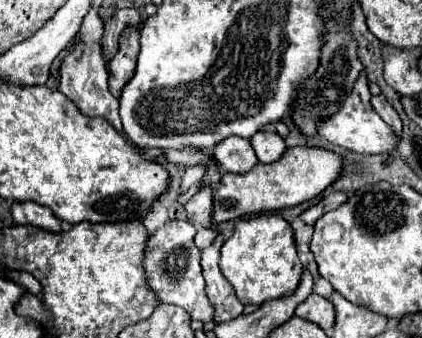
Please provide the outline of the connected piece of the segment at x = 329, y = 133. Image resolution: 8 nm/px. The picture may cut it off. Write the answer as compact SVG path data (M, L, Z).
M365 73L359 75L351 95L345 99L341 109L337 113L333 113L333 117L327 117L325 121L321 121L321 125L317 125L317 135L333 145L339 145L339 147L355 151L355 153L369 153L369 155L389 153L397 147L391 127L371 107L371 93L367 87Z

